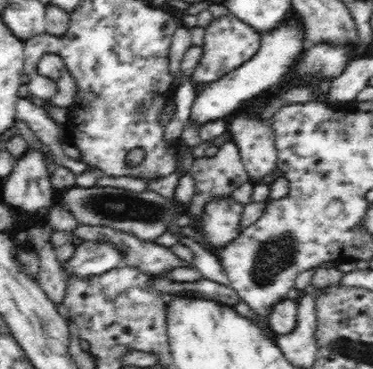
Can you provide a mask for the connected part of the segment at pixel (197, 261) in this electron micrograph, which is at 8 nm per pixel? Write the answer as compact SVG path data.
M181 236L178 243L188 246L192 250L192 265L202 273L204 279L231 286L230 280L226 276L226 271L222 268L222 263L214 252L211 253L201 244L198 244L195 240L188 237Z

